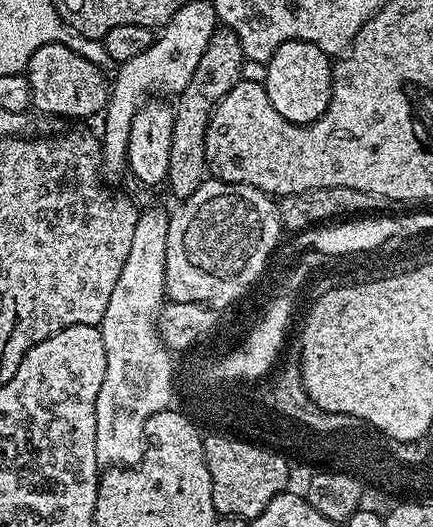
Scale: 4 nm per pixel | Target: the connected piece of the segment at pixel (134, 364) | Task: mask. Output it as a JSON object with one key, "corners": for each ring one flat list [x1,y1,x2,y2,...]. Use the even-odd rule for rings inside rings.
{"corners":[[149,207,146,211,144,208,138,214,131,253,127,253,127,261,123,261,123,273,119,273,119,281,115,281,111,301,107,301,107,313,103,313,103,321,99,324,107,353,107,373,103,385,99,385,99,397,95,401,95,457,105,469,137,466,145,456,145,423,155,413,166,410,175,399,174,356,157,333,157,317,167,302,165,266,169,217,170,212,161,207]]}

